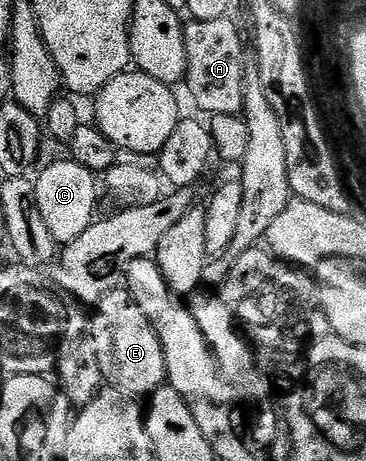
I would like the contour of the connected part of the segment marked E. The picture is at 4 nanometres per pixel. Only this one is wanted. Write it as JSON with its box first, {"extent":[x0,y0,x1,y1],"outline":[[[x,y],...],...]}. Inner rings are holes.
{"extent":[89,288,167,396],"outline":[[[126,288],[110,290],[100,302],[94,303],[92,313],[89,318],[89,338],[92,338],[93,349],[97,352],[97,364],[101,364],[104,383],[110,389],[120,390],[123,394],[132,396],[150,396],[153,391],[167,382],[167,365],[165,364],[165,352],[149,316],[137,308],[137,300]]]}

